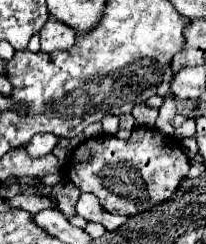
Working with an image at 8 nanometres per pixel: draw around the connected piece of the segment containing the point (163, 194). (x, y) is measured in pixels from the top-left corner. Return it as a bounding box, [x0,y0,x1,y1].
[69,127,189,215]

